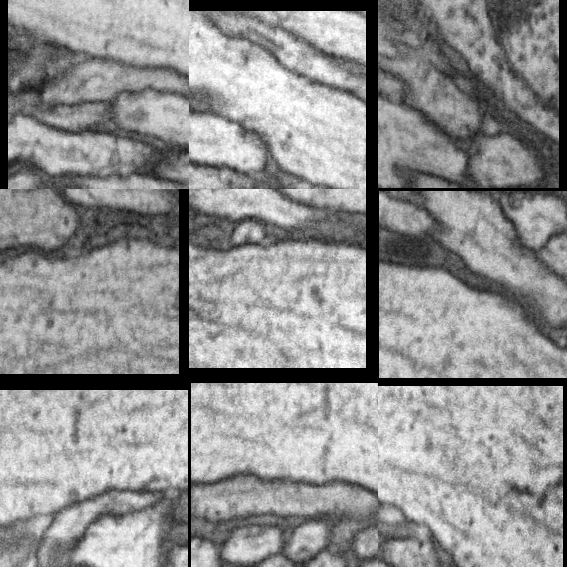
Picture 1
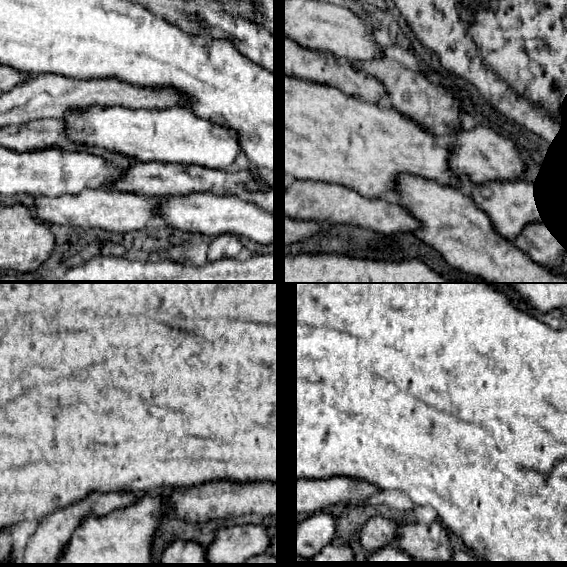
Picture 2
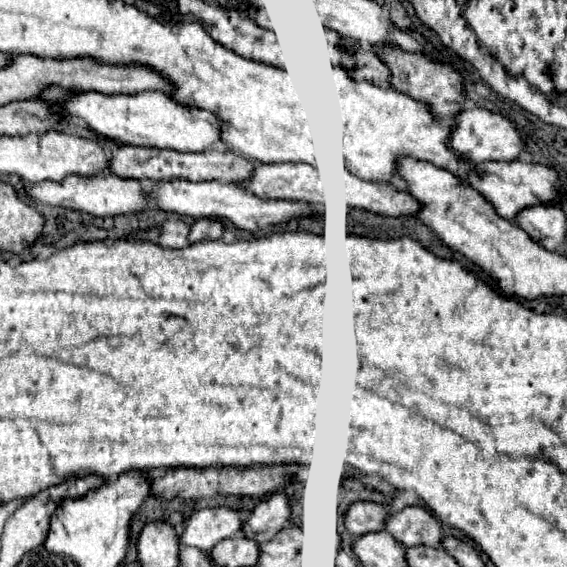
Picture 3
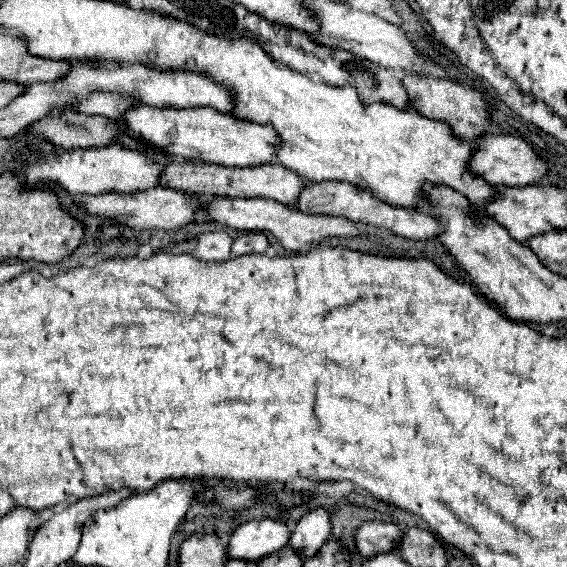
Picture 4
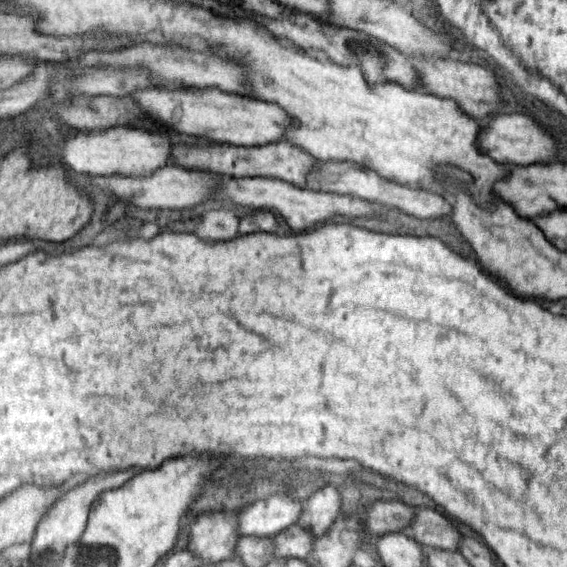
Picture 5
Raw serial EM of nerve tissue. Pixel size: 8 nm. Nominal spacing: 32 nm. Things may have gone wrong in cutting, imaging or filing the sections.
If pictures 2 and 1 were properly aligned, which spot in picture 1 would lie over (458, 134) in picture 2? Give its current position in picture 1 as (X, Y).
(482, 139)

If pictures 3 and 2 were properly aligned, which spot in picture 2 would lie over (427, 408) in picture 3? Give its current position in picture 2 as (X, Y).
(441, 424)

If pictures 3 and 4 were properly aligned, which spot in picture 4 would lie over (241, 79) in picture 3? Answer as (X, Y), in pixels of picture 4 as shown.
(294, 94)

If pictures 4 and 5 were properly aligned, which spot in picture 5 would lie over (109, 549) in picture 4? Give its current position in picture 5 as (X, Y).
(116, 528)

